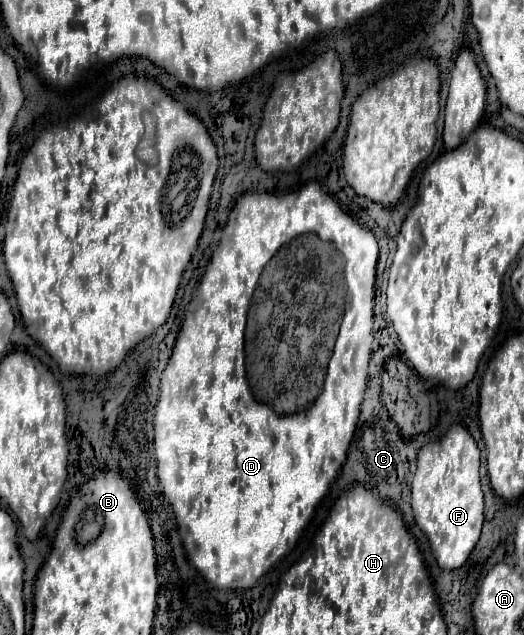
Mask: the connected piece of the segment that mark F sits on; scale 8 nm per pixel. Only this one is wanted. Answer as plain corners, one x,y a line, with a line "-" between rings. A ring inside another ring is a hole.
450,426
442,440
424,446
412,480
412,512
428,536
432,554
442,570
460,568
474,550
484,522
484,494
480,488
480,450
466,428

